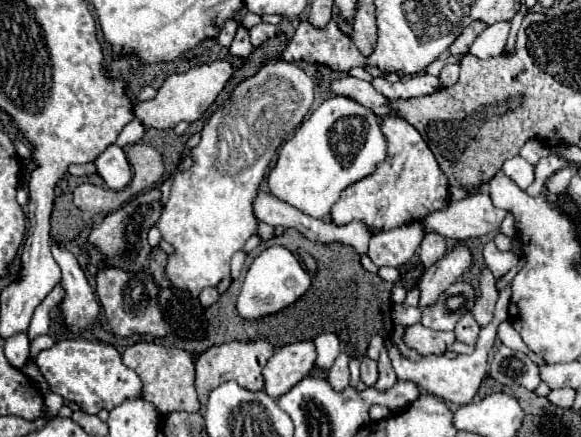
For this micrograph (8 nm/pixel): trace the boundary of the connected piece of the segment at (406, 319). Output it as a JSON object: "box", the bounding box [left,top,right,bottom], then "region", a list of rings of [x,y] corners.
{"box":[393,305,421,327],"region":[[[393,305],[393,321],[395,321],[395,325],[403,325],[403,327],[419,323],[421,321],[421,309],[419,307]]]}

